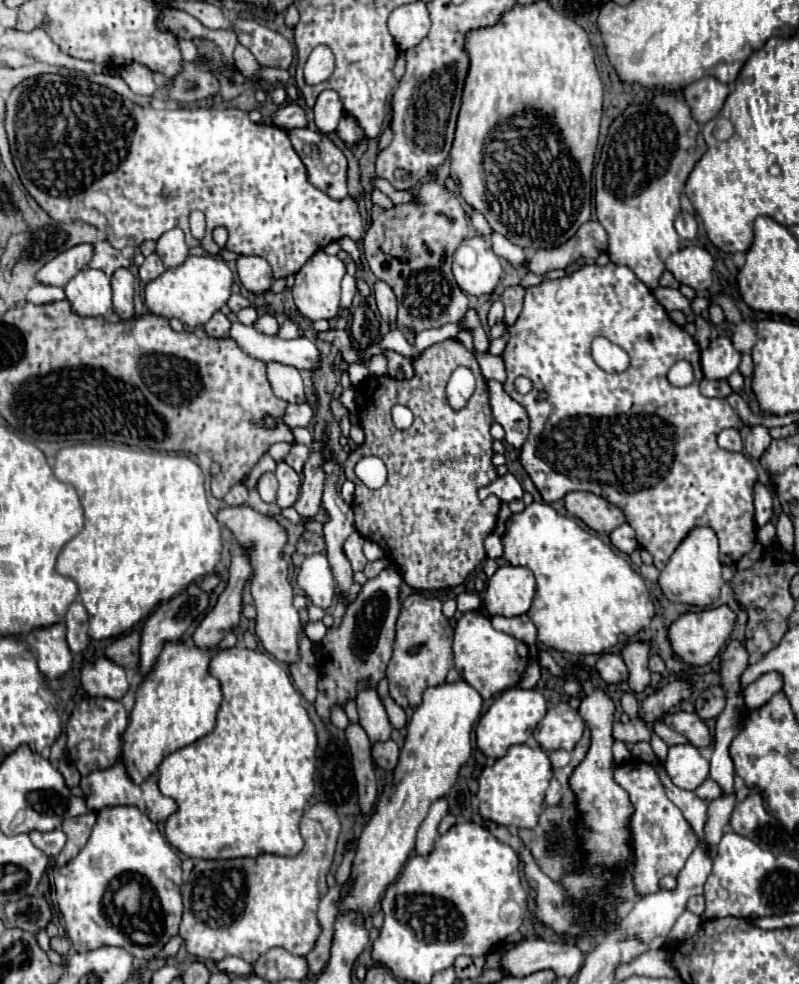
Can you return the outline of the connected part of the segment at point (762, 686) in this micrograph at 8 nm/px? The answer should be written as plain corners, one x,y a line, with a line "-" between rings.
766,673
758,681
750,683
744,689
744,701
748,709
762,707
772,695
782,691
782,677
778,673

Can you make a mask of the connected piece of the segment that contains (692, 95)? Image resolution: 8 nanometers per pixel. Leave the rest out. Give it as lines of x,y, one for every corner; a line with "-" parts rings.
710,77
694,81
684,89
684,99
698,125
708,123
722,109
726,95
728,95
728,85

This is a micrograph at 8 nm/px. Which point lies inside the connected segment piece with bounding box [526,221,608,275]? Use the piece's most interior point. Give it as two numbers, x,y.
590,240

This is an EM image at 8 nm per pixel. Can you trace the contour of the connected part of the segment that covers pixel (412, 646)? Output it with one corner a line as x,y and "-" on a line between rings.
412,593
402,603
402,611
396,625
394,653
386,669
386,677
390,681
390,695
398,705
412,711
422,703
424,689
442,685
446,673
452,667
452,627
450,619
442,613
442,601
428,599
420,593

